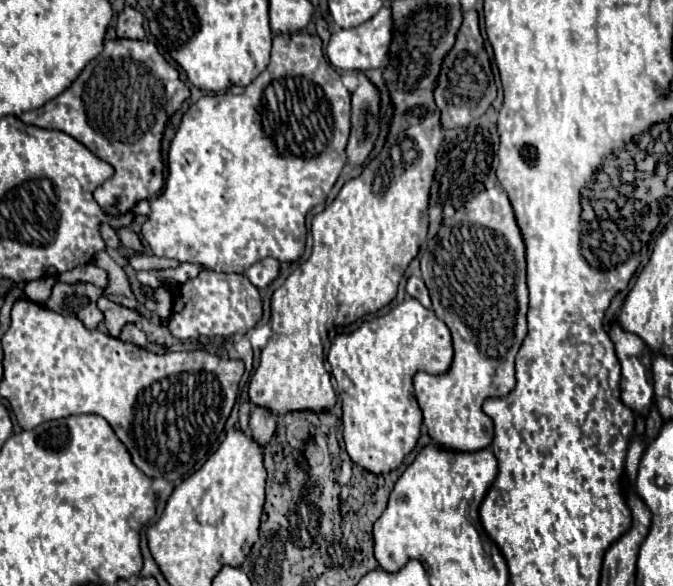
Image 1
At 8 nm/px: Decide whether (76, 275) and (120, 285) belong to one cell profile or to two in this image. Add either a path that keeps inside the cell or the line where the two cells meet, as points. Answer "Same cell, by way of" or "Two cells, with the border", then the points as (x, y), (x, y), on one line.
Two cells, with the border (96, 263), (99, 267), (102, 267), (104, 268), (104, 270), (108, 271), (109, 282), (104, 287)

